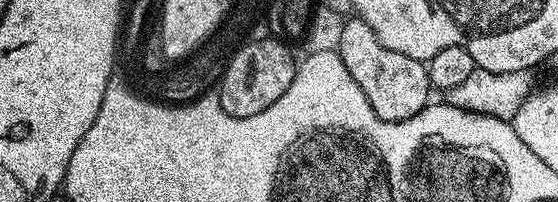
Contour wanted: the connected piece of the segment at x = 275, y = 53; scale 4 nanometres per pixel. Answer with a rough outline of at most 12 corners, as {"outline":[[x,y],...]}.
{"outline":[[285,41],[246,47],[224,81],[222,110],[262,114],[296,77]]}

